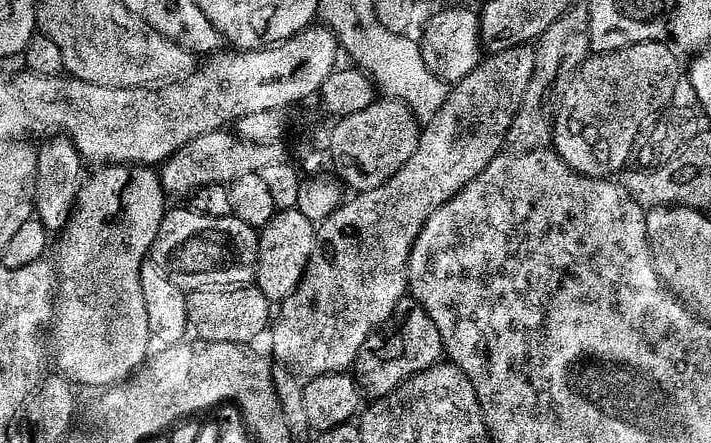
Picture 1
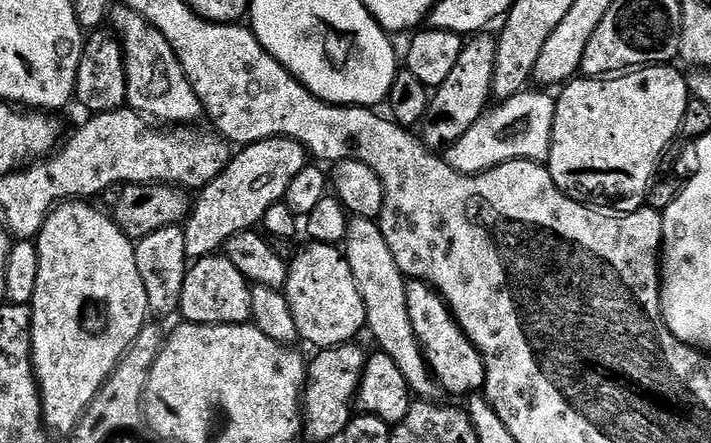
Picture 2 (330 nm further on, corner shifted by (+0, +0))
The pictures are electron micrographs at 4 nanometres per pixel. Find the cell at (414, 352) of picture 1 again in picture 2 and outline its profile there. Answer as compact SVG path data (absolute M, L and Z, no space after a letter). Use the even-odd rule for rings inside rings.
M409 279L406 283L406 306L410 310L410 322L414 326L414 334L418 338L420 347L424 350L424 357L428 359L428 367L445 393L452 396L467 397L476 394L483 389L486 370L482 354L468 341L468 336L460 329L460 323L453 318L448 304L440 296L440 293L431 284L424 284L421 280Z

